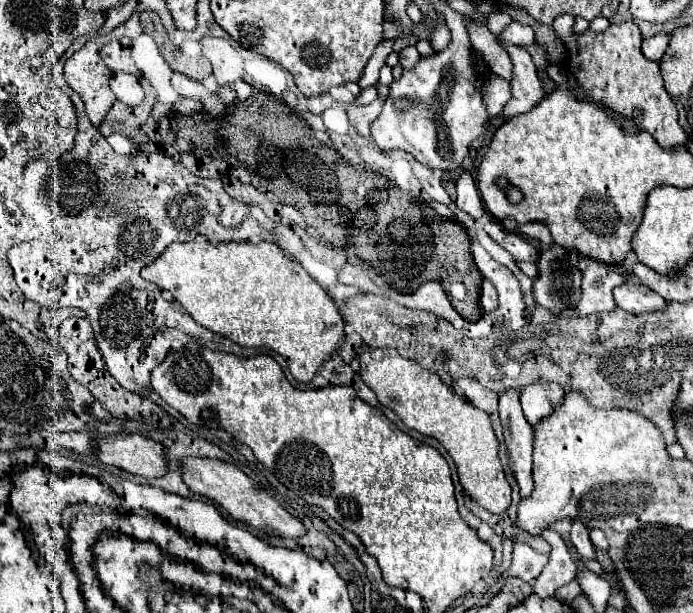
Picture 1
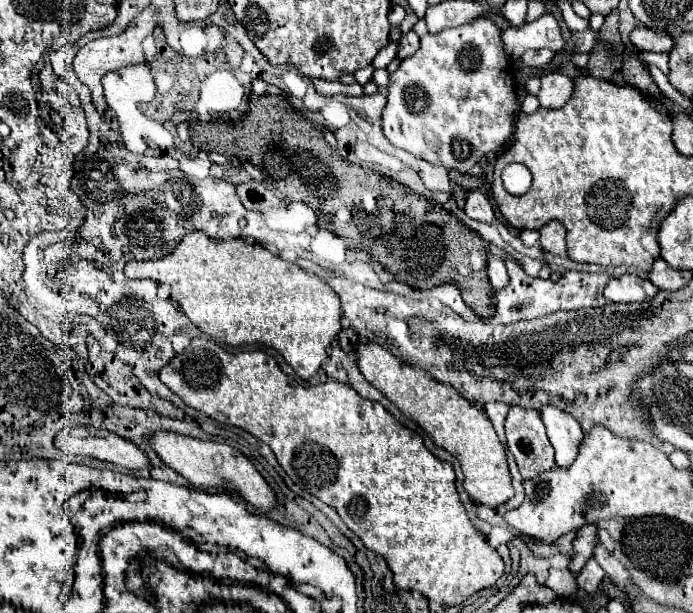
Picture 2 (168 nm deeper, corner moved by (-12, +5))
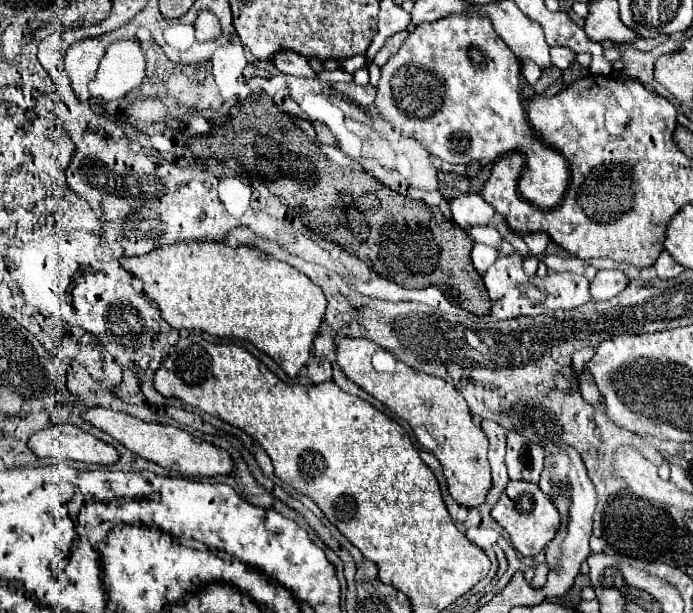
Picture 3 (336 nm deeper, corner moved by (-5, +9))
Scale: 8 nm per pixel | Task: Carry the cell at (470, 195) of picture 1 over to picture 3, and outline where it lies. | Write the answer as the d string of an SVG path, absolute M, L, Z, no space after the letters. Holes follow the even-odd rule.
M463 194L451 200L453 222L461 228L487 226L493 220L493 206L487 204L479 194Z

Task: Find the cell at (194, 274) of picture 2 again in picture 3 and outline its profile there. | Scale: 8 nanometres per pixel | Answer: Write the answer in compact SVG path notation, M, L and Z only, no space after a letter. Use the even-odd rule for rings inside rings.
M175 242L175 244L169 244L169 246L161 246L145 256L123 256L121 258L121 266L131 272L135 278L139 278L143 282L143 294L153 300L157 304L157 308L161 310L161 318L171 324L173 328L193 328L193 330L201 330L201 332L207 332L211 336L229 336L229 338L241 338L241 340L247 340L251 342L257 350L269 354L283 370L289 378L295 378L301 370L301 366L309 360L311 356L311 346L313 346L313 338L317 336L317 328L319 324L323 322L323 314L325 314L325 308L327 308L327 300L325 300L325 294L323 290L313 284L305 274L297 272L293 266L285 264L285 262L279 262L275 258L271 258L269 254L261 252L259 248L255 246L247 246L247 244L237 244L237 246L229 246L227 242Z

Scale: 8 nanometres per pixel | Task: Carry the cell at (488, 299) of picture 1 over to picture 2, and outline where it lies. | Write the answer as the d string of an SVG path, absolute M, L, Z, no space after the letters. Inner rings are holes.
M488 254L488 278L496 292L500 288L506 288L506 284L508 284L508 272L506 272L504 260L496 254Z

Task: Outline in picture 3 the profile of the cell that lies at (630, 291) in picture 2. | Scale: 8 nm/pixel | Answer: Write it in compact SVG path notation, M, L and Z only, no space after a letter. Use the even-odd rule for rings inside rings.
M599 270L589 282L589 294L593 300L609 300L617 296L627 282L629 278L621 270Z

